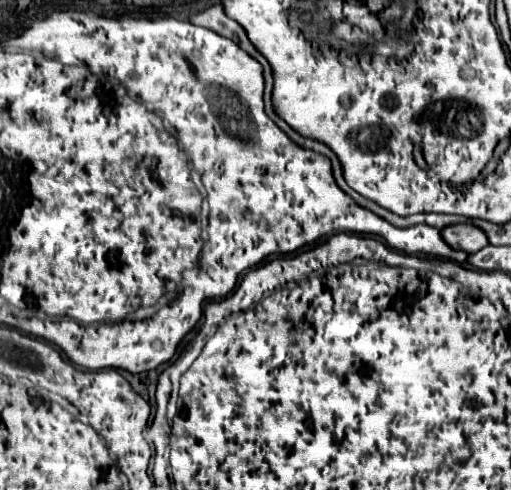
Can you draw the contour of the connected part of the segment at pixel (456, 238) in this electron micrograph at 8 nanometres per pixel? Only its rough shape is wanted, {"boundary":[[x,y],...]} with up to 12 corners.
{"boundary":[[473,224],[445,226],[441,236],[453,250],[479,252],[489,244]]}

